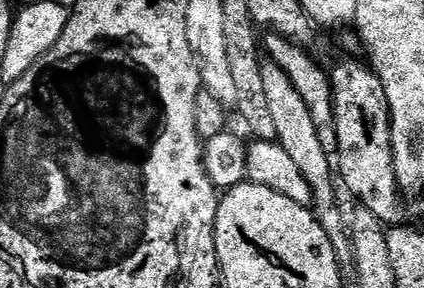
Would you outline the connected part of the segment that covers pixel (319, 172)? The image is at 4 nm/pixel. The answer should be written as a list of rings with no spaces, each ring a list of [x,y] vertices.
[[[271,61],[265,62],[262,69],[262,82],[270,114],[277,129],[276,142],[282,149],[286,149],[286,154],[293,159],[294,165],[298,165],[298,173],[306,177],[306,185],[310,185],[312,190],[311,206],[314,208],[314,214],[322,229],[326,229],[341,268],[351,268],[353,266],[352,240],[346,230],[346,215],[344,219],[339,205],[336,204],[337,180],[334,178],[334,163],[329,151],[322,149],[322,141],[318,137],[314,117],[310,117],[310,109],[306,109],[306,101],[302,101],[302,93],[294,89],[294,81],[290,81],[288,74],[279,65]]]

